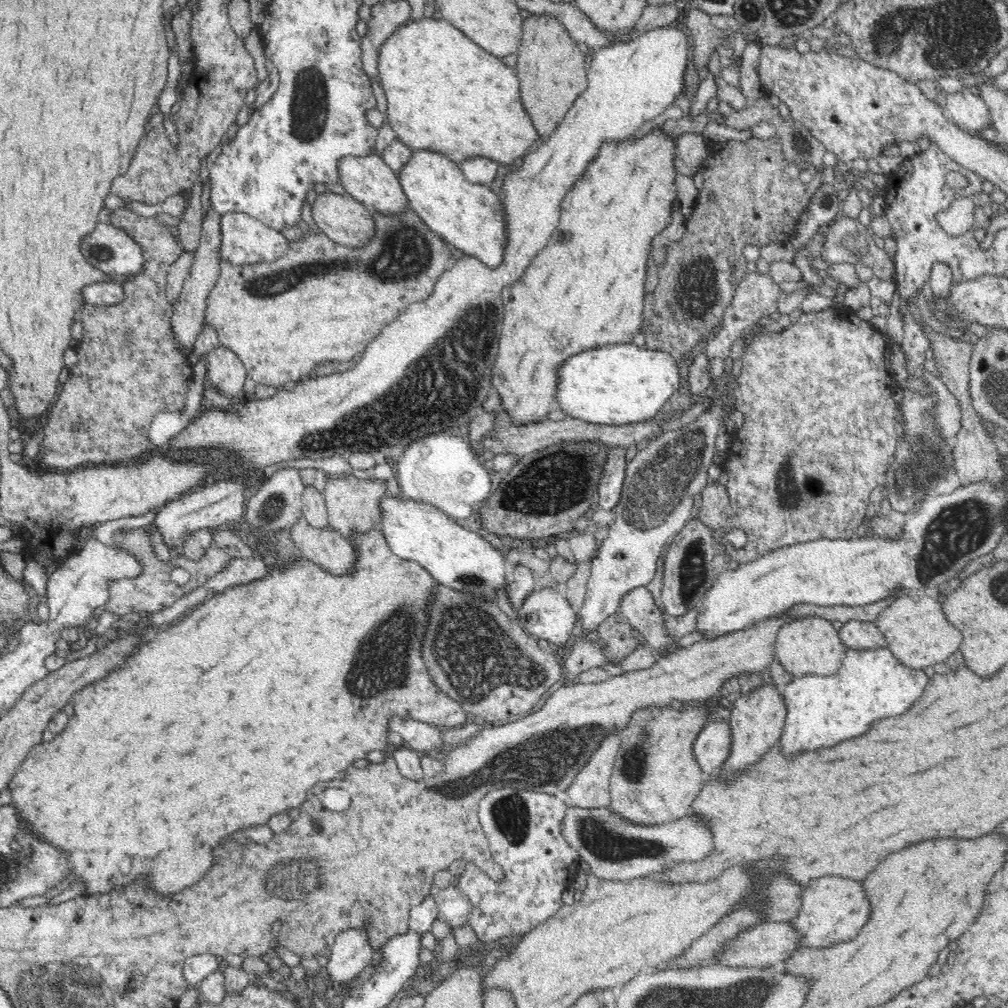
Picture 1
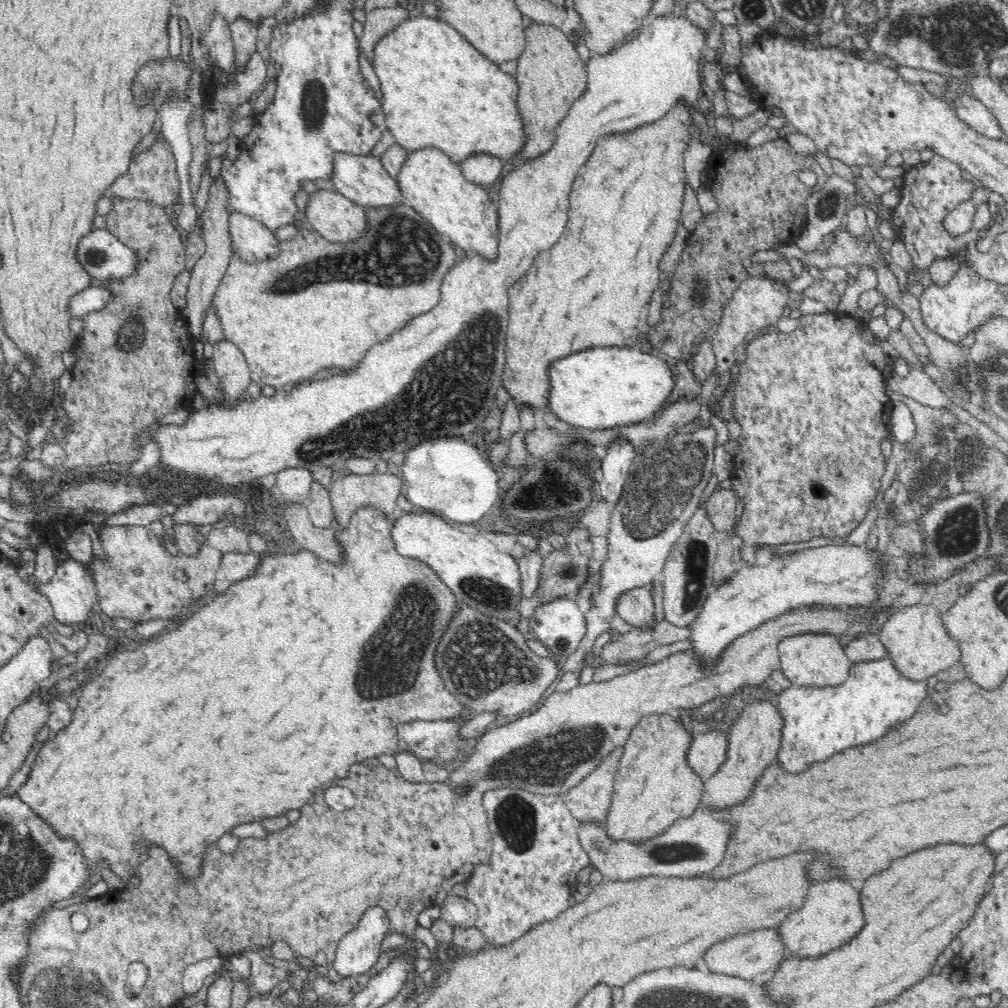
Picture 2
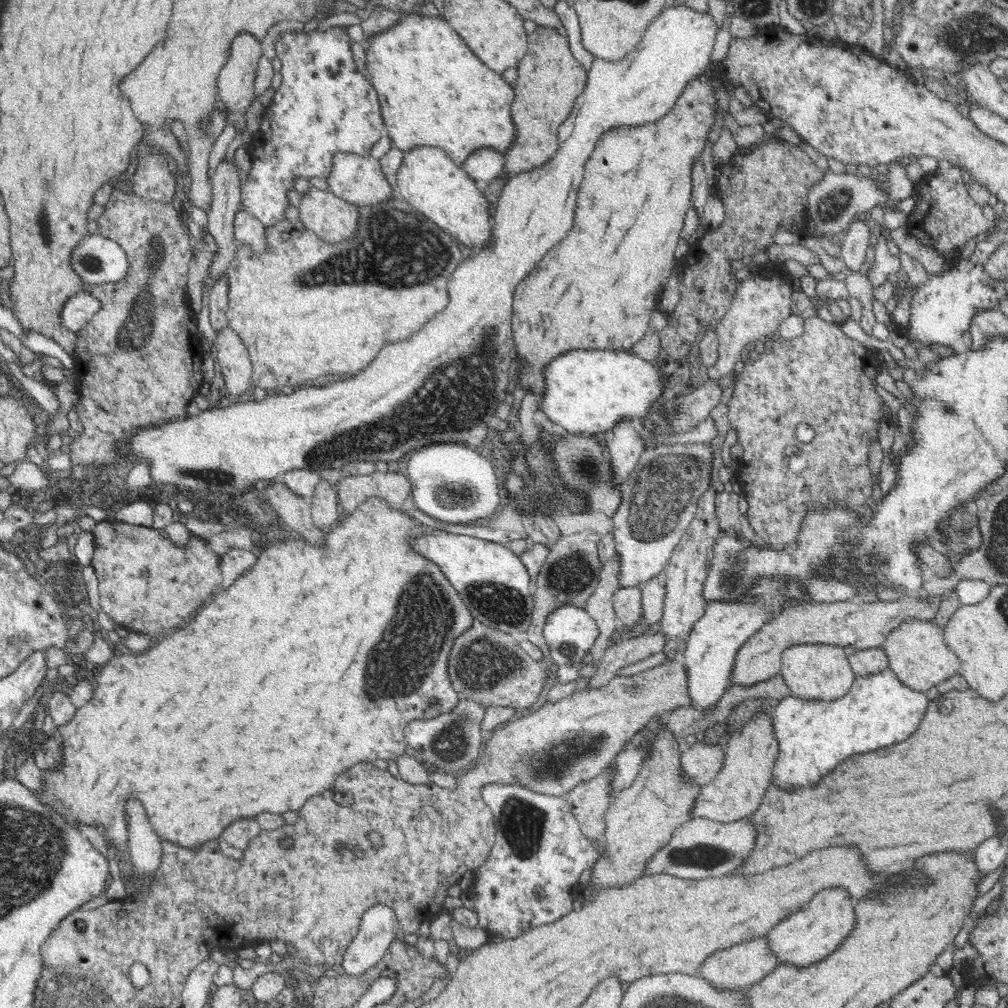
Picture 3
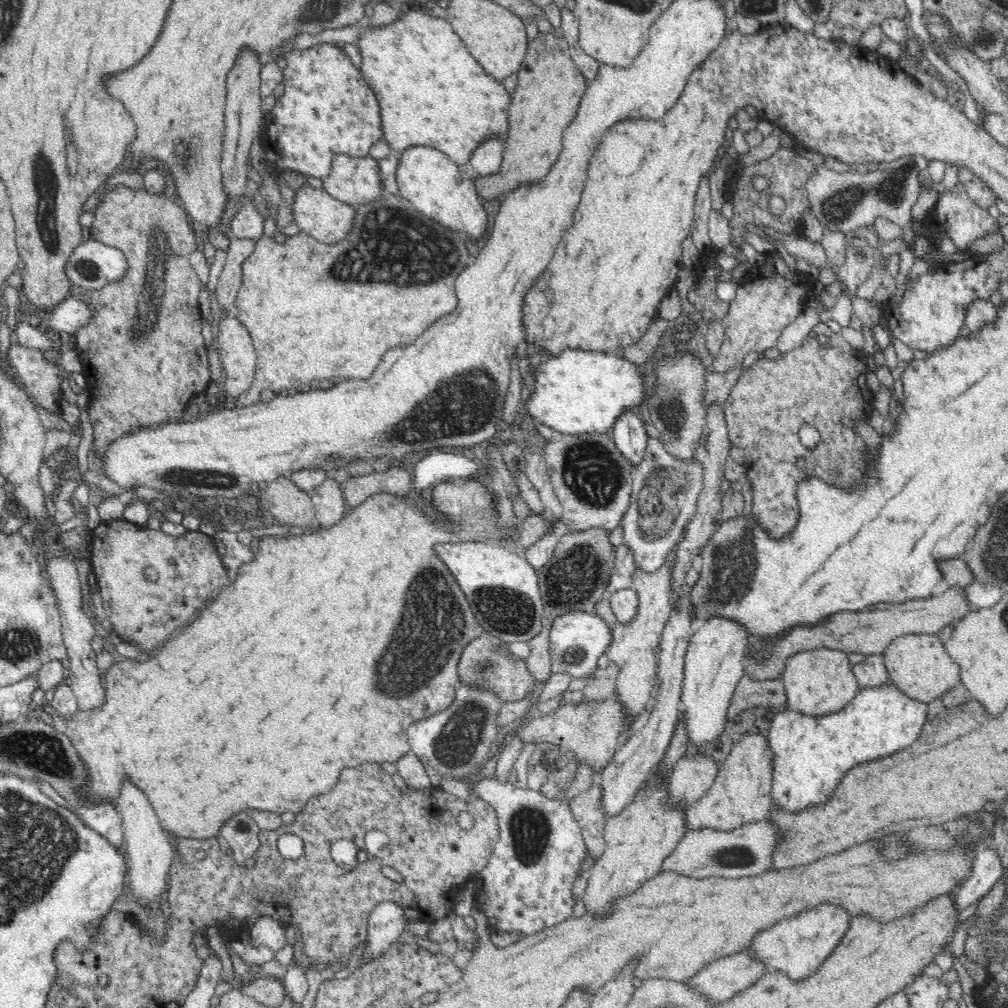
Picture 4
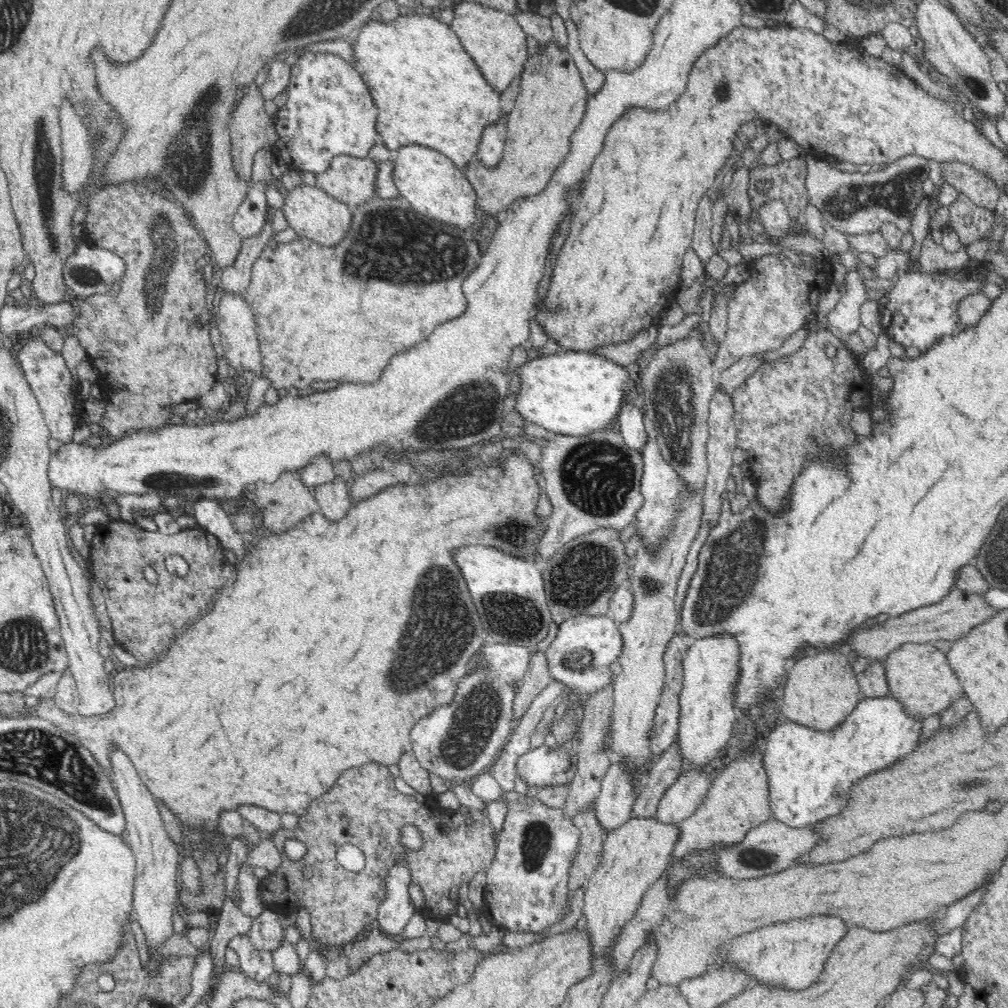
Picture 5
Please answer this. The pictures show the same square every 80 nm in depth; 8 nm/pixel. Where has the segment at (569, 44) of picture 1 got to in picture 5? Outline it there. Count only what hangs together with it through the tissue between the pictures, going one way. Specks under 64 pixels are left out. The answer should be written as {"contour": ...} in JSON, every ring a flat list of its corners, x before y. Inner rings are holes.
{"contour":[[553,39,545,46,538,45,535,53,527,57,520,76,519,93,508,113,503,157,493,167,486,167,477,160,464,172,477,194,480,215,485,212,502,217,514,200,540,194,569,153,570,136,583,122,589,94,566,48,560,48]]}

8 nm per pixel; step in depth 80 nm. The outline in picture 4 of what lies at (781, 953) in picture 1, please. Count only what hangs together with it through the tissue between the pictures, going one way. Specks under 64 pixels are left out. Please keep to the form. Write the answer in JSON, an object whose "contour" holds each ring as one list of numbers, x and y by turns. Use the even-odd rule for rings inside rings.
{"contour":[[746,948,712,962,688,981,691,990,700,992,711,1004,716,1005,716,1002,727,1001,747,989,764,974,765,964,752,957,749,948]]}

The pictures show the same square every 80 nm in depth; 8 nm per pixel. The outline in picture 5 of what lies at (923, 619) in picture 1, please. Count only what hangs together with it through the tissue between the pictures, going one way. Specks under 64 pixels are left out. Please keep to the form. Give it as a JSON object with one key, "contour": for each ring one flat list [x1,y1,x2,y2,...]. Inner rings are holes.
{"contour":[[906,642,900,648,892,650,885,659,885,671,889,694,903,704,906,712,916,718,924,720,932,714,942,714,956,698,964,696,964,690,950,670,946,656,935,646,935,642,913,644]]}

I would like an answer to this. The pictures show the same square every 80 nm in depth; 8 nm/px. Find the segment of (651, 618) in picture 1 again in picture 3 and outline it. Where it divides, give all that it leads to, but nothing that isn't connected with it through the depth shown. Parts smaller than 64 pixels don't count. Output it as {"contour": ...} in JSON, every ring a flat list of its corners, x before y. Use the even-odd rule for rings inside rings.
{"contour":[[620,587,613,594,613,610,619,624,634,627,640,618,644,618,639,587]]}

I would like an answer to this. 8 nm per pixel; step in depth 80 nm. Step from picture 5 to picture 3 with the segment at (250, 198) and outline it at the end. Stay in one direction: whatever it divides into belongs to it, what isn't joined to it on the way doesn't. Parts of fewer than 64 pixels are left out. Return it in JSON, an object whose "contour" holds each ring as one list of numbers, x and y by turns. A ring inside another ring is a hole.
{"contour":[[240,208,233,222,235,239,238,244,252,248,252,251,267,249,266,227,246,209]]}

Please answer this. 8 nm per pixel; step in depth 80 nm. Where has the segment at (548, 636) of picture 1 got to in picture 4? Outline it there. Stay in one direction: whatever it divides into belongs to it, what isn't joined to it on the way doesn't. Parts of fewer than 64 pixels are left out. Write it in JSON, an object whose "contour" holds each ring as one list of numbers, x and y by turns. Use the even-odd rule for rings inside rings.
{"contour":[[573,611,554,619,548,641,553,672,568,672,572,677,586,677,591,674,594,678,599,670,596,669,597,657,602,652,607,652,608,646,612,644,612,629,604,619,594,613]]}

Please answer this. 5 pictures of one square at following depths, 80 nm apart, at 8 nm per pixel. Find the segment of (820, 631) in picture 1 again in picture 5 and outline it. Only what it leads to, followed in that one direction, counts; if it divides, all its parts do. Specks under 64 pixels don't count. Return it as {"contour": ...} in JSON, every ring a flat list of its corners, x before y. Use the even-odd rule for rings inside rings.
{"contour":[[822,650,798,658,788,670,779,705,780,716,812,730,832,730,842,724,860,700,860,689,852,665,838,650]]}

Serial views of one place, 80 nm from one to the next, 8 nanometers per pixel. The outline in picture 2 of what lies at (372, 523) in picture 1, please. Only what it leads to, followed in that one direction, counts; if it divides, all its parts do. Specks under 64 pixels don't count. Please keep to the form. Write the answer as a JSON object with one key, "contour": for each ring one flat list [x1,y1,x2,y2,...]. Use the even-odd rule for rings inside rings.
{"contour":[[390,471,376,476,376,472,367,475,351,474,342,476,334,474,332,484,329,487,330,503,332,503,332,511,334,511,334,520,336,528,344,528,350,520,350,517,355,513,355,510,360,507,374,507,388,511,388,513,396,518,401,510,396,507,396,500,403,492,403,481,400,476]]}

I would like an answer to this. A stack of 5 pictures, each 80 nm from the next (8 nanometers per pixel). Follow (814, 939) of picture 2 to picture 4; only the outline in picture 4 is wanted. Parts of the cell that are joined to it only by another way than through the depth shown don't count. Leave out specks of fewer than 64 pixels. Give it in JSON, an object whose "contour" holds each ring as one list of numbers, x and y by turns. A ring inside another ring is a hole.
{"contour":[[821,901,814,908,785,918,761,930,748,947,750,955,765,964,766,972,778,971,792,980,804,980,812,976,843,940,849,929,851,917,835,902]]}

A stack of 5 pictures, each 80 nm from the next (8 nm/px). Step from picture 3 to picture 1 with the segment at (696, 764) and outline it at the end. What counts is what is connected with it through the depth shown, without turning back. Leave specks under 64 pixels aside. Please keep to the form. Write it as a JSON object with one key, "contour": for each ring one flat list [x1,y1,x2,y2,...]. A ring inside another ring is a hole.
{"contour":[[724,715,714,717,696,737,693,753,703,774,722,766,731,751,731,728]]}

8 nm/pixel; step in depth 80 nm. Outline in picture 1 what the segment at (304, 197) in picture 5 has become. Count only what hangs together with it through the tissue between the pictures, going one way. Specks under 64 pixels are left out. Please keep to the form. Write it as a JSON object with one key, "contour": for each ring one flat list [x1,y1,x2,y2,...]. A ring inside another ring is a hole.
{"contour":[[318,193,311,211,321,232,337,244,360,248,373,235,372,213,351,194]]}

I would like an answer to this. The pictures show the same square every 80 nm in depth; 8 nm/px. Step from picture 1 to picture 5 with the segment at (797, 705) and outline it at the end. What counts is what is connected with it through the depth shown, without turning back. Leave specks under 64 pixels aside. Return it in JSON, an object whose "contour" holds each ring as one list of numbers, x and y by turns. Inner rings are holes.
{"contour":[[891,694,860,697,852,712,848,720,834,726,834,732,814,732,791,720,778,723,771,730,765,742,763,767,769,782,773,820,802,829,840,814,852,796,852,784,896,764,918,746,920,722,912,720]]}

